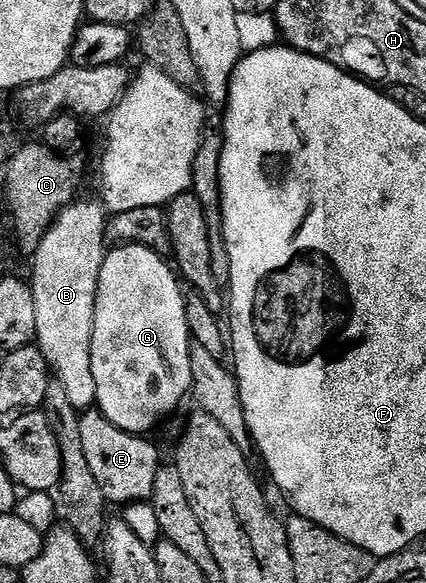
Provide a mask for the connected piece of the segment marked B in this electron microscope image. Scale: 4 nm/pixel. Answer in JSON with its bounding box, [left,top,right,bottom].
[30,201,106,412]

